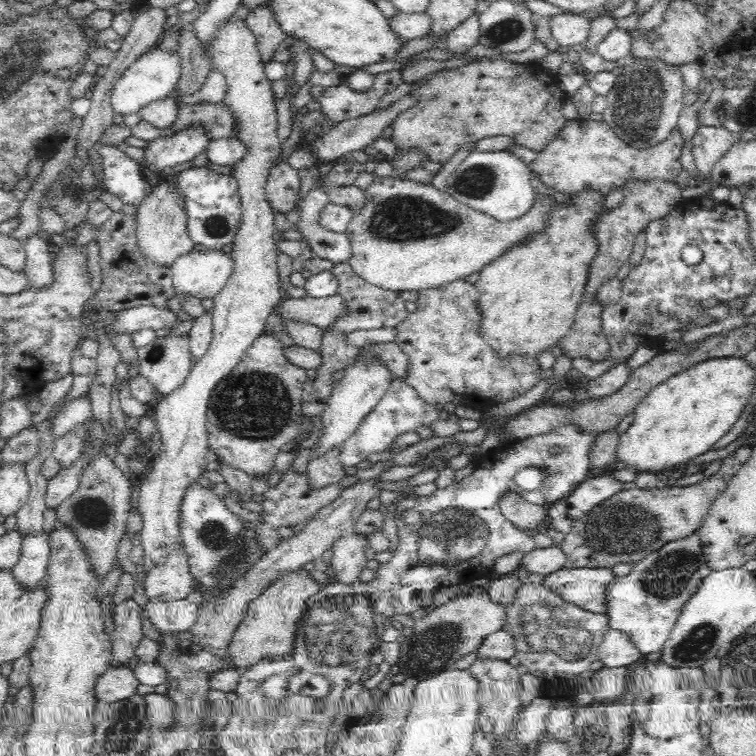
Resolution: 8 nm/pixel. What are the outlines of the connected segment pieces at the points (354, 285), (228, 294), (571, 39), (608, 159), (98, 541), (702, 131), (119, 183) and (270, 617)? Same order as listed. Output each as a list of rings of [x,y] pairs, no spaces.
[[[347,263],[334,264],[330,268],[330,273],[338,281],[337,295],[341,296],[343,313],[327,326],[327,330],[347,335],[350,332],[356,332],[356,330],[393,328],[393,326],[396,326],[406,318],[408,312],[404,309],[405,300],[398,295],[398,292],[382,290],[366,283],[352,271],[352,268]]]
[[[234,15],[230,22],[224,24],[222,30],[218,30],[216,40],[212,42],[213,68],[222,71],[228,79],[228,90],[224,103],[230,107],[237,119],[236,138],[240,138],[247,143],[250,153],[242,163],[234,166],[233,178],[237,181],[240,188],[240,197],[242,198],[242,226],[233,240],[232,257],[234,260],[234,271],[230,279],[222,287],[222,290],[213,298],[212,313],[212,340],[208,352],[197,360],[190,369],[188,376],[182,383],[182,386],[176,388],[170,394],[163,398],[157,398],[156,419],[157,424],[157,446],[159,449],[154,458],[153,471],[147,477],[139,478],[137,483],[137,492],[135,494],[135,506],[143,514],[143,528],[141,531],[141,542],[145,548],[145,557],[143,563],[147,570],[146,583],[144,590],[150,602],[166,603],[169,601],[178,601],[186,599],[192,592],[194,586],[194,575],[190,571],[188,555],[181,541],[179,533],[179,506],[182,500],[183,492],[192,482],[197,481],[198,475],[205,470],[207,430],[206,430],[206,412],[208,412],[209,396],[215,384],[230,374],[230,371],[240,362],[244,351],[263,334],[266,318],[274,310],[275,304],[281,299],[280,280],[278,277],[277,257],[279,249],[274,245],[274,215],[270,204],[264,197],[264,184],[268,178],[268,172],[276,164],[276,160],[281,156],[283,149],[277,138],[277,118],[275,117],[275,101],[271,89],[271,83],[264,73],[264,64],[260,62],[256,39],[248,30],[245,23],[237,21]]]
[[[562,14],[553,16],[552,35],[557,49],[566,50],[575,44],[583,45],[591,31],[591,19],[587,15]]]
[[[578,117],[567,120],[559,136],[540,153],[530,151],[516,143],[504,148],[504,151],[520,158],[542,183],[564,193],[567,197],[582,190],[596,190],[608,195],[610,188],[622,188],[632,177],[664,179],[683,187],[686,182],[688,183],[687,178],[691,176],[680,164],[683,146],[678,125],[674,128],[674,132],[668,134],[666,140],[662,140],[656,146],[639,150],[630,146],[625,140],[621,140],[605,121],[594,122],[594,120]]]
[[[100,450],[84,468],[78,490],[57,506],[57,520],[76,537],[99,584],[117,564],[118,544],[124,536],[131,501],[130,484],[122,472]]]
[[[702,125],[694,134],[694,164],[697,173],[710,177],[714,166],[741,142],[740,134],[723,127]]]
[[[96,142],[93,150],[102,158],[107,192],[116,194],[124,204],[142,204],[148,192],[152,192],[139,174],[142,167],[123,152],[122,146]]]
[[[286,569],[275,576],[266,588],[246,606],[246,615],[236,628],[229,654],[240,672],[258,664],[264,658],[286,658],[290,656],[294,638],[301,624],[302,614],[306,612],[306,604],[312,595],[320,589],[321,584],[310,575],[310,571]]]

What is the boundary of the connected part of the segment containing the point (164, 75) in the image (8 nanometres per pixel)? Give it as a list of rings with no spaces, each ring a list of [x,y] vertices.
[[[160,45],[152,47],[148,52],[139,56],[127,69],[122,78],[118,80],[112,90],[112,106],[114,111],[120,114],[139,112],[153,100],[168,97],[173,91],[182,74],[182,57],[178,51],[162,49]]]

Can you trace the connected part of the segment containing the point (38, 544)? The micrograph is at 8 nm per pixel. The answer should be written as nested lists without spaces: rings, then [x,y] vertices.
[[[50,533],[21,535],[21,555],[12,571],[20,585],[33,587],[45,578],[50,564]]]

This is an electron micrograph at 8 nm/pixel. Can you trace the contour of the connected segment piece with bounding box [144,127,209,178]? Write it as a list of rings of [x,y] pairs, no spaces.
[[[198,127],[175,136],[159,137],[144,149],[144,170],[163,178],[165,169],[189,162],[206,150],[208,144],[206,133]]]

